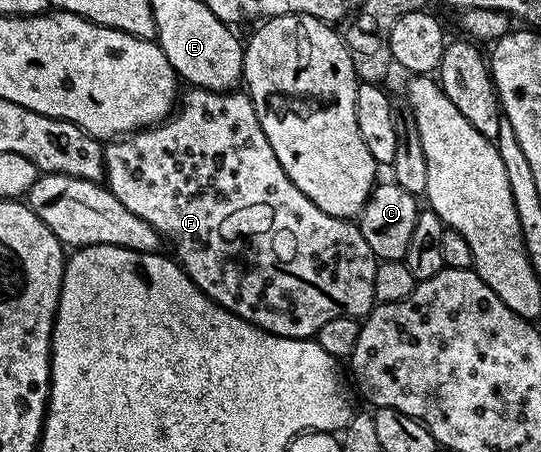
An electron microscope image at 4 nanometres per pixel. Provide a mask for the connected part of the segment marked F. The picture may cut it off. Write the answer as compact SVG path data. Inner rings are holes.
M190 87L181 94L176 108L165 121L151 125L148 129L139 129L137 133L127 133L124 137L111 140L104 149L104 163L106 188L128 207L134 215L140 215L146 223L152 223L156 231L164 238L168 245L174 248L173 256L182 270L192 279L192 283L205 297L211 297L216 304L224 307L230 313L235 313L240 319L268 331L272 335L281 337L313 338L332 319L341 317L365 318L366 314L374 308L374 280L378 261L372 247L364 243L364 235L360 235L357 224L344 217L333 217L328 211L320 211L292 179L280 167L280 159L276 159L276 151L272 151L272 143L264 135L260 127L260 119L256 119L256 107L250 101L249 93L245 91L227 91L217 93L211 89Z

